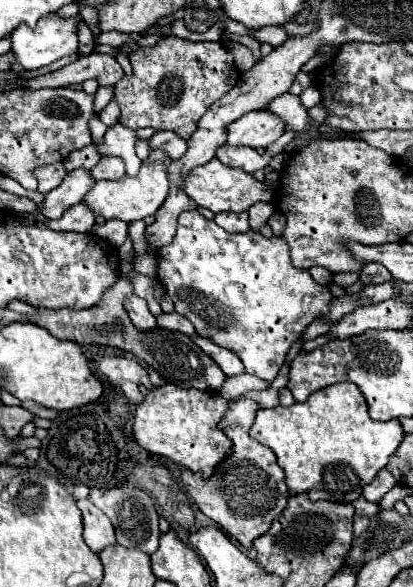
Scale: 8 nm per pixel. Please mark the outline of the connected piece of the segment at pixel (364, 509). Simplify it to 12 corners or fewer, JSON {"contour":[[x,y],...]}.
{"contour":[[362,496],[354,500],[356,516],[374,516],[380,504],[368,502]]}

